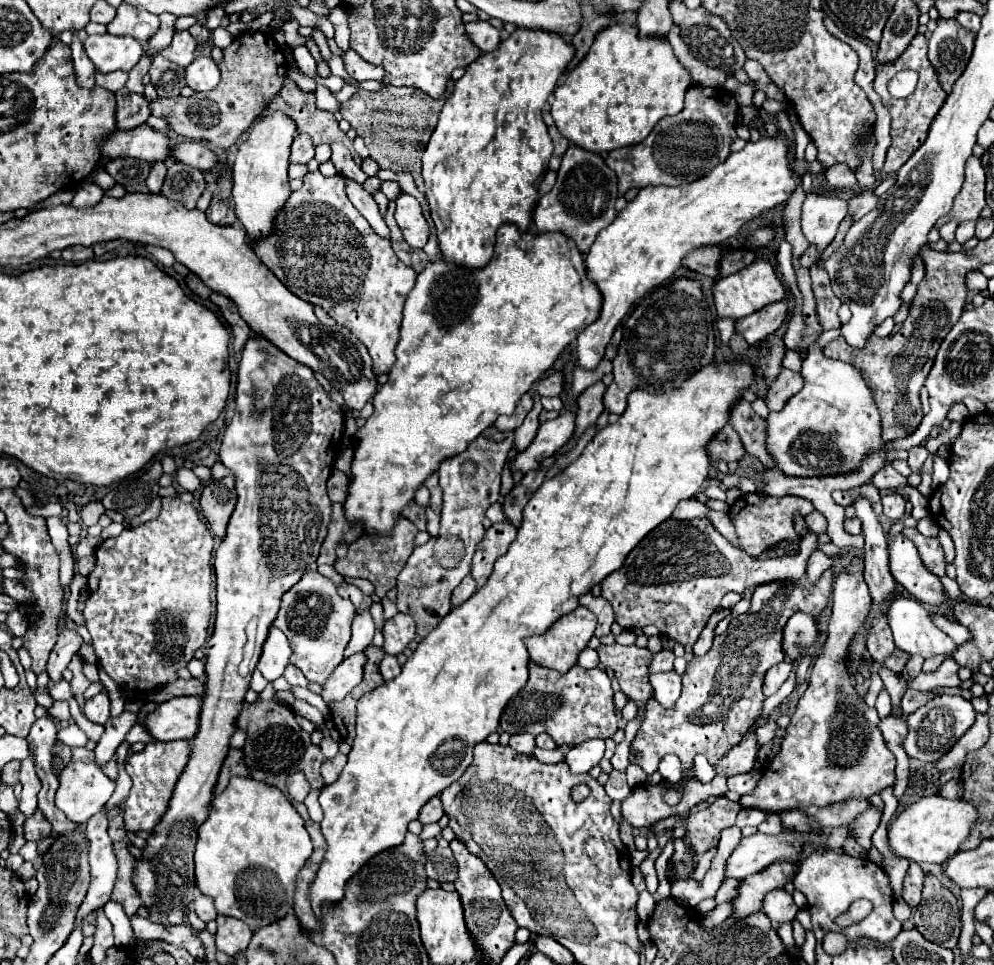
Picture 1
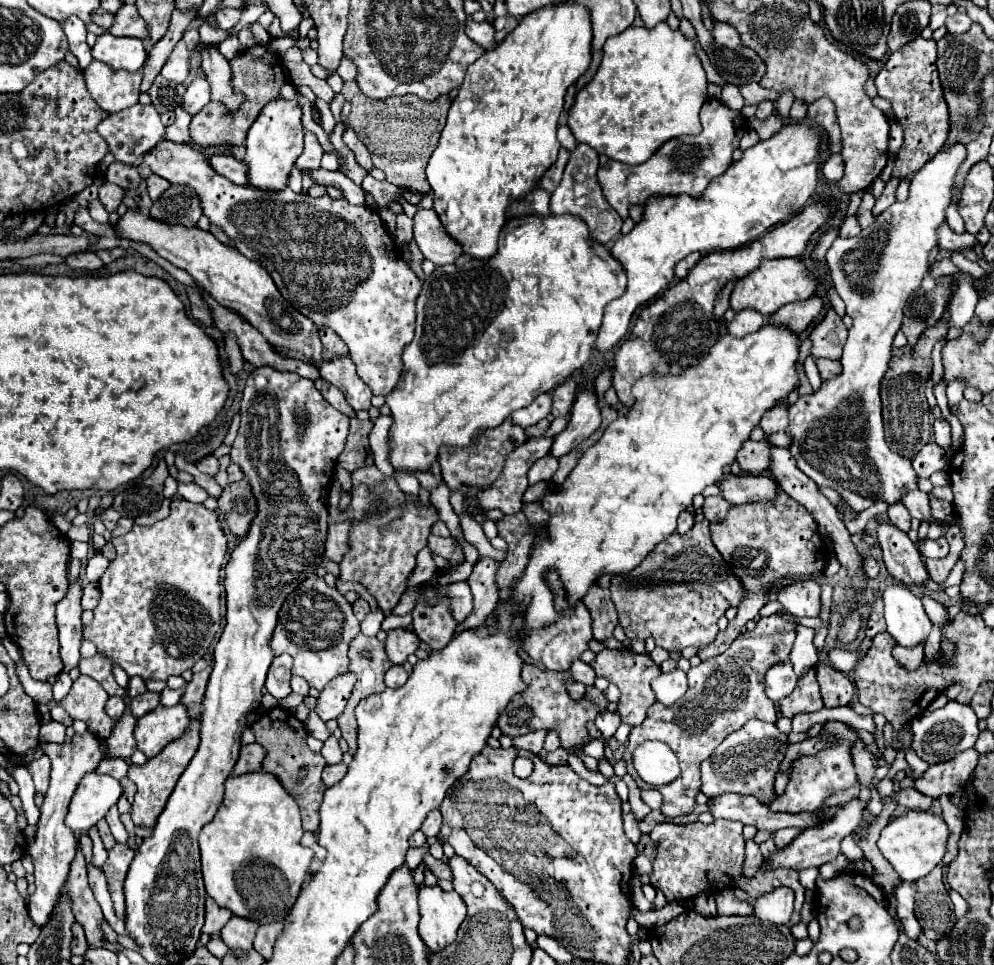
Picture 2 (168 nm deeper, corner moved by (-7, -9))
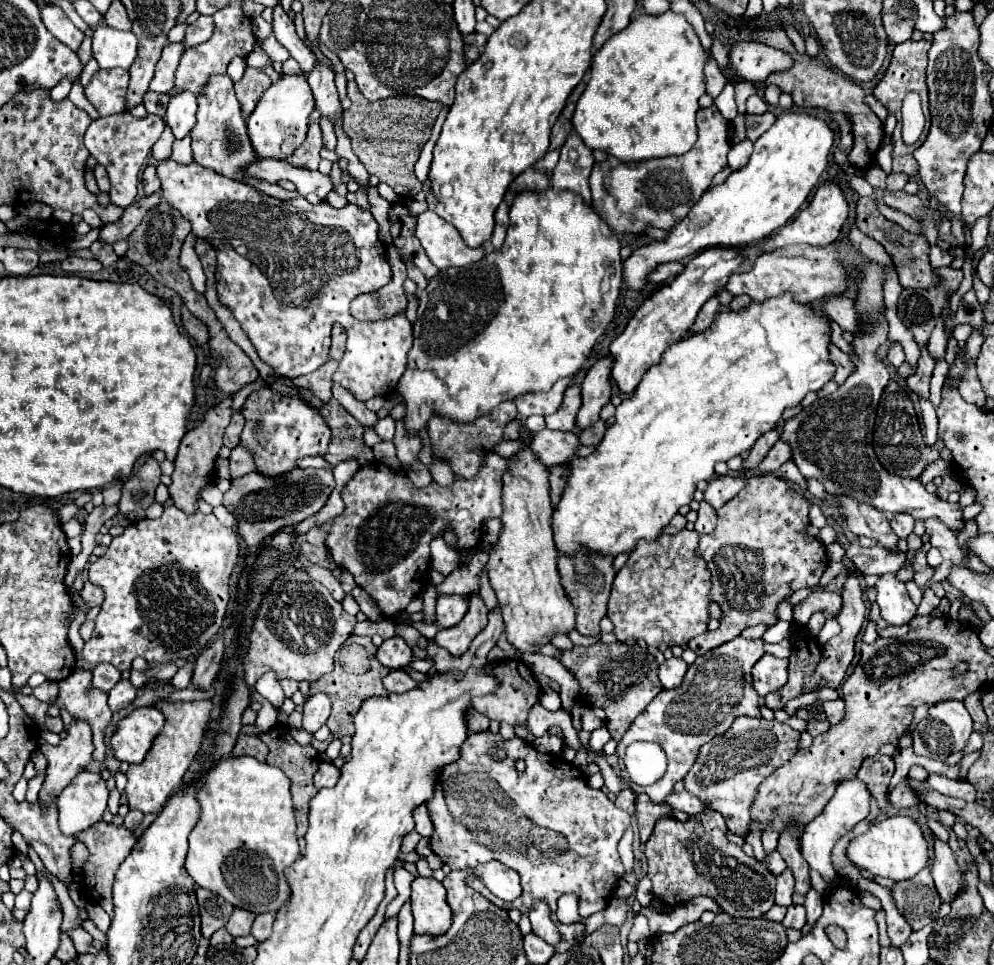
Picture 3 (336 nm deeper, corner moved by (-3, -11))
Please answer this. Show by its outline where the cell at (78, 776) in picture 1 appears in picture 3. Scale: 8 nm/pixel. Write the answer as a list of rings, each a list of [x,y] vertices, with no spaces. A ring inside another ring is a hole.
[[[82,772],[58,796],[60,830],[68,836],[76,836],[82,830],[90,828],[92,824],[102,820],[106,802],[108,802],[106,780],[100,774]]]

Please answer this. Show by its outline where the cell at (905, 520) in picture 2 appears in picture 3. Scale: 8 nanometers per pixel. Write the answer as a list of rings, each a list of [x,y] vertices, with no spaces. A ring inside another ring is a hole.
[[[896,514],[896,516],[892,518],[890,526],[892,526],[892,530],[894,530],[900,538],[906,538],[906,536],[912,532],[912,528],[914,528],[914,518],[908,516],[908,514]]]

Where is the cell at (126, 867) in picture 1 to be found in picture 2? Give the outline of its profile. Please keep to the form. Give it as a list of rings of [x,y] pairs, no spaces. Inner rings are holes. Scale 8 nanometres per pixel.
[[[116,842],[114,848],[108,850],[108,860],[102,866],[102,872],[106,874],[108,880],[108,890],[114,902],[114,912],[118,918],[124,918],[124,892],[122,892],[122,884],[124,884],[124,876],[128,872],[128,866],[134,858],[134,850],[128,844],[120,844]]]

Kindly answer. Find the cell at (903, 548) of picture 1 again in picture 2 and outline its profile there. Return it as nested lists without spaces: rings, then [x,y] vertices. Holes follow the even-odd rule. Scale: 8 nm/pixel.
[[[882,522],[876,530],[876,538],[884,554],[884,564],[894,580],[908,588],[914,588],[930,578],[924,568],[920,550],[910,542],[908,534],[888,522]]]

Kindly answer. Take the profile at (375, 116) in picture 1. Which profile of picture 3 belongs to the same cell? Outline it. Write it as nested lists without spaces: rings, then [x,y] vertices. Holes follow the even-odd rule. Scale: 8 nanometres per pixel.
[[[348,82],[348,98],[352,106],[344,112],[344,130],[352,138],[354,154],[370,174],[376,174],[380,182],[386,182],[400,198],[414,198],[422,190],[422,184],[414,176],[414,164],[422,146],[430,140],[442,104],[418,96],[392,96],[370,102],[360,94],[354,82]]]

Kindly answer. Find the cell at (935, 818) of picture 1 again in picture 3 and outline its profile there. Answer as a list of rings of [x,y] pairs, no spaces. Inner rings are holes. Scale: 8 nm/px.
[[[892,816],[882,822],[874,822],[870,830],[862,836],[856,836],[848,850],[848,858],[858,868],[870,870],[874,876],[892,878],[896,882],[914,878],[930,860],[930,842],[922,830],[922,826],[910,816]]]

